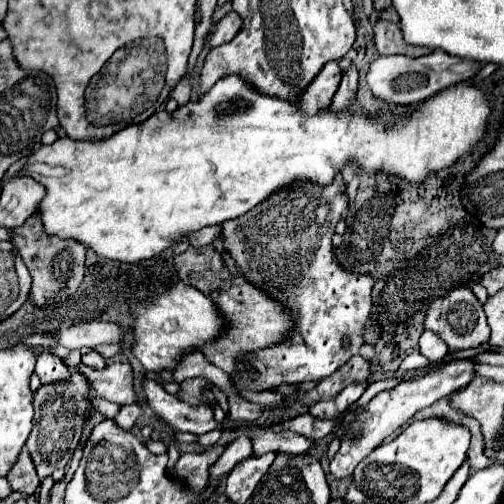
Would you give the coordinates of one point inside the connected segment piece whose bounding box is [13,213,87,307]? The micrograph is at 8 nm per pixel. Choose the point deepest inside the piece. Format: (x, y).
(57, 266)

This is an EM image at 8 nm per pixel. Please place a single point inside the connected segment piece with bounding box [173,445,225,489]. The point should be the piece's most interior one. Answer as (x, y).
(191, 468)

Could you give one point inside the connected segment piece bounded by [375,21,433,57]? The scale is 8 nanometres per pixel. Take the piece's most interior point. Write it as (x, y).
(388, 37)

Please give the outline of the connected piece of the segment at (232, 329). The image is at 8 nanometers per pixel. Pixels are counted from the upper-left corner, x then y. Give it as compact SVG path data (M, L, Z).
M235 277L231 287L215 295L215 303L219 305L221 313L229 321L229 329L213 345L205 345L203 353L211 363L221 367L229 375L239 373L239 359L243 355L257 353L259 349L277 345L293 335L295 321L291 319L291 309L283 301L275 301L273 297L269 297L269 293L255 287L243 277Z

